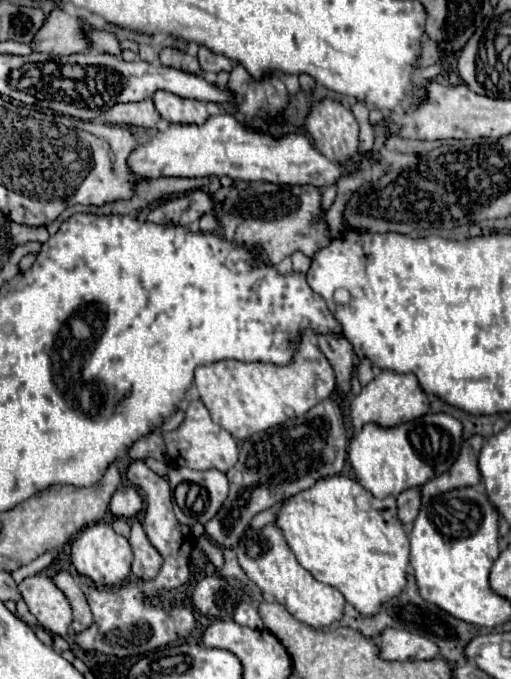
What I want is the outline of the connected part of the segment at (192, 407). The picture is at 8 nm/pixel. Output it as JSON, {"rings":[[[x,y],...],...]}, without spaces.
{"rings":[[[190,398],[184,406],[184,422],[180,424],[180,428],[166,432],[164,434],[164,442],[166,442],[166,454],[170,456],[172,464],[176,466],[186,466],[192,470],[210,470],[216,468],[220,472],[228,472],[236,460],[238,460],[238,444],[236,440],[218,424],[212,422],[210,412],[206,410],[206,406],[202,404],[202,400],[198,398]]]}

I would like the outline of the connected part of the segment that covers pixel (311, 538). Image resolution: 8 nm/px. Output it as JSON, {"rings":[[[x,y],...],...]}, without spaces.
{"rings":[[[330,476],[318,480],[312,488],[298,492],[298,496],[288,498],[282,506],[276,524],[282,528],[288,546],[296,554],[298,562],[318,580],[338,588],[346,602],[352,604],[360,614],[374,616],[380,608],[398,596],[406,588],[406,574],[408,574],[408,532],[400,518],[396,516],[396,498],[376,498],[372,492],[364,490],[360,482],[346,478],[346,476]]]}

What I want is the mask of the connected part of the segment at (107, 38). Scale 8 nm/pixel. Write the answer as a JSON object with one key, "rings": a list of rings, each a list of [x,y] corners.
{"rings":[[[86,30],[86,36],[90,40],[92,50],[102,50],[102,52],[120,56],[120,46],[118,46],[118,40],[116,40],[114,34],[98,32],[98,30]]]}

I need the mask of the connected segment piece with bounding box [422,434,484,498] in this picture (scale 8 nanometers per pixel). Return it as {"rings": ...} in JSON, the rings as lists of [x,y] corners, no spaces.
{"rings":[[[478,434],[470,436],[460,448],[460,456],[456,458],[456,464],[452,464],[452,468],[444,472],[444,476],[436,476],[422,486],[424,498],[430,498],[454,488],[462,488],[462,486],[478,486],[480,484],[478,454],[482,448],[480,442],[484,442],[482,436]]]}

